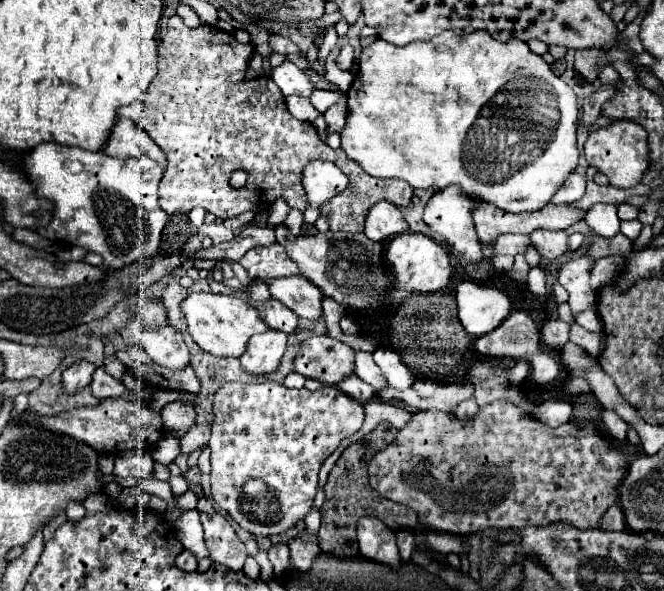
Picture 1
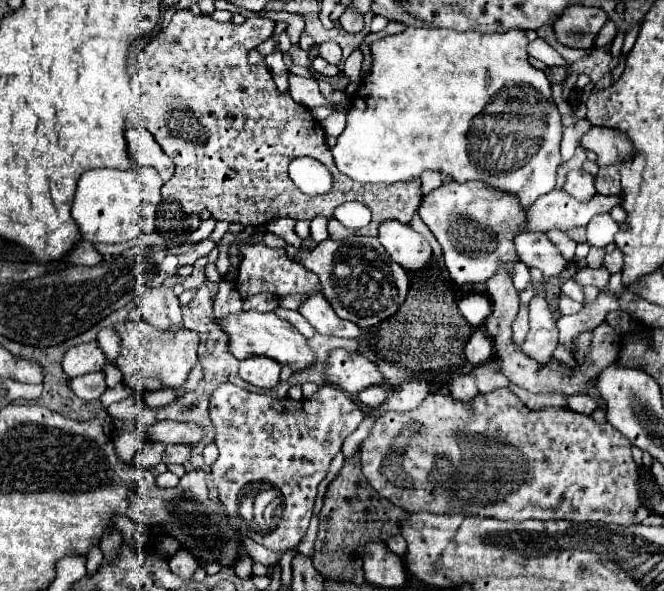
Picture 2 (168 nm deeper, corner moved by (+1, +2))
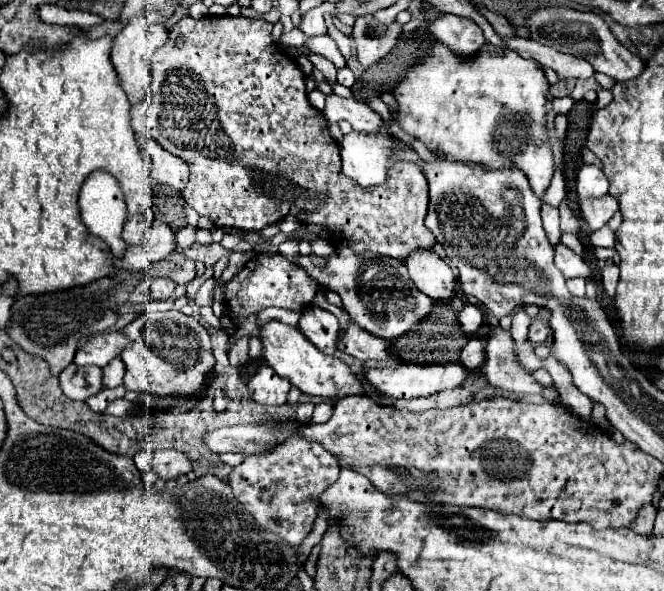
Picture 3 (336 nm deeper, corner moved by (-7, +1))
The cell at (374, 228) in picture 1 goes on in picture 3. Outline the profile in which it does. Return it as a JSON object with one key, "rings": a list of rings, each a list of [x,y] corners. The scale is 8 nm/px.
{"rings":[[[434,249],[428,251],[412,251],[404,265],[410,273],[410,279],[422,293],[432,299],[450,299],[454,295],[456,279],[448,263],[444,263]]]}

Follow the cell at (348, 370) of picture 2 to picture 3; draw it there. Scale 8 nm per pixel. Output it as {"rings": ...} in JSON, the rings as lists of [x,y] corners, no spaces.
{"rings":[[[404,363],[398,369],[388,369],[388,367],[364,369],[364,377],[370,385],[374,385],[380,393],[384,393],[388,397],[412,399],[412,397],[422,397],[422,395],[434,395],[434,393],[444,391],[444,389],[462,387],[462,381],[466,377],[466,367],[462,363],[446,363],[446,365],[410,365],[410,363]]]}

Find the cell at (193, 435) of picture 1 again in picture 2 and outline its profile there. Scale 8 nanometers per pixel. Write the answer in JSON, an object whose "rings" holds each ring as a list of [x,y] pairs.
{"rings":[[[184,444],[166,446],[166,450],[162,454],[164,464],[186,464],[188,458],[190,458],[190,446],[184,446]]]}

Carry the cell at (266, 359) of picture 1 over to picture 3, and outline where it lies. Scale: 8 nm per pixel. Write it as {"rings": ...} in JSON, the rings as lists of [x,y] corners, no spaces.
{"rings":[[[262,365],[256,375],[248,381],[250,397],[264,405],[282,405],[286,403],[286,395],[290,391],[288,379],[280,379],[272,367]]]}

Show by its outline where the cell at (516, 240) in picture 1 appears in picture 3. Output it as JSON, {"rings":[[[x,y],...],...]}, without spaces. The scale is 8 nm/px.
{"rings":[[[562,243],[554,245],[554,263],[564,273],[566,279],[590,277],[590,267],[586,265],[586,261],[580,255],[576,255],[574,251],[570,251],[568,247],[564,247]]]}

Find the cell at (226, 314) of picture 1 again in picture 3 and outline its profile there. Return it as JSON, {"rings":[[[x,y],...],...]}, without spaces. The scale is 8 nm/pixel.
{"rings":[[[276,319],[264,323],[260,327],[260,343],[262,343],[262,359],[284,379],[288,379],[294,387],[310,395],[322,397],[346,397],[346,395],[362,395],[362,383],[358,377],[350,373],[350,367],[334,355],[324,355],[318,347],[306,339],[306,335],[298,327],[284,325]]]}

